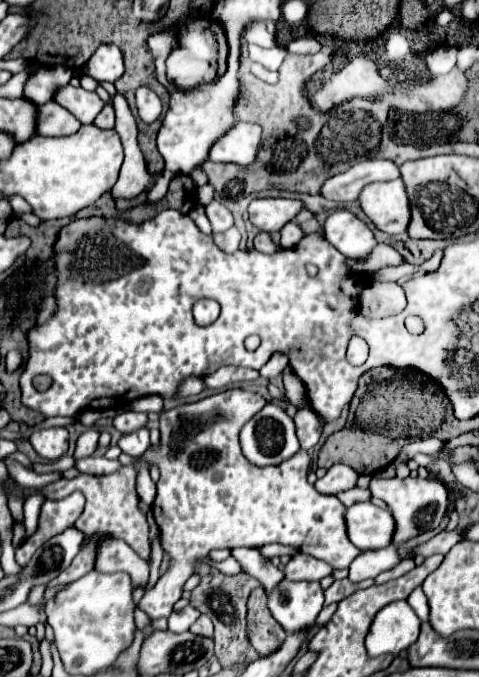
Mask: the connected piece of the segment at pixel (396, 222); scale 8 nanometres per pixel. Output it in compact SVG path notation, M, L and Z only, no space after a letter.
M403 180L369 184L359 194L359 206L365 216L387 234L405 234L411 218Z

